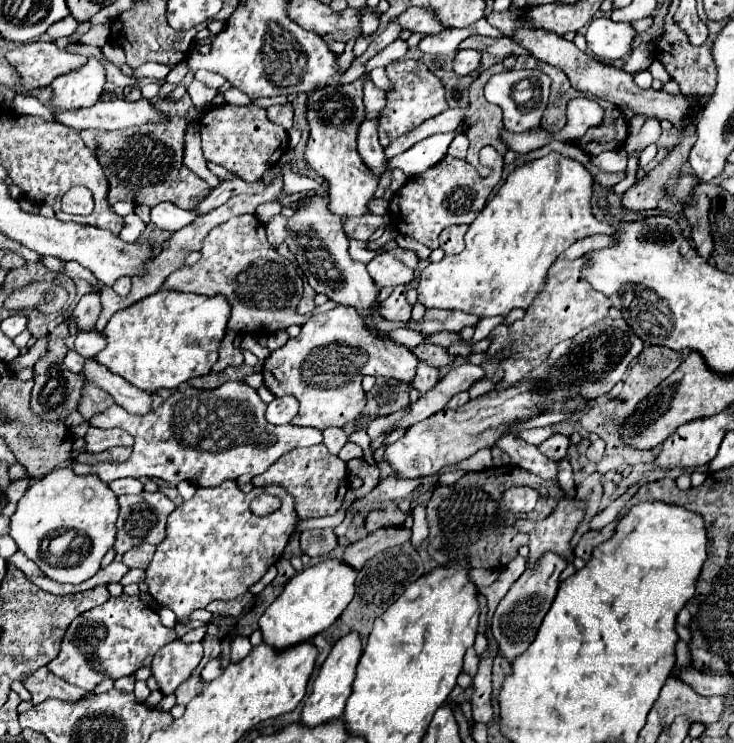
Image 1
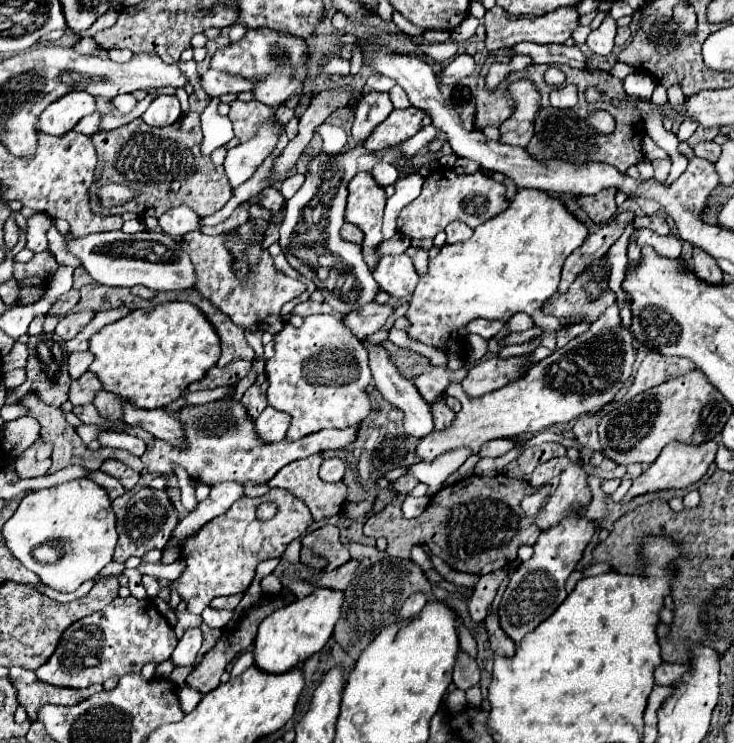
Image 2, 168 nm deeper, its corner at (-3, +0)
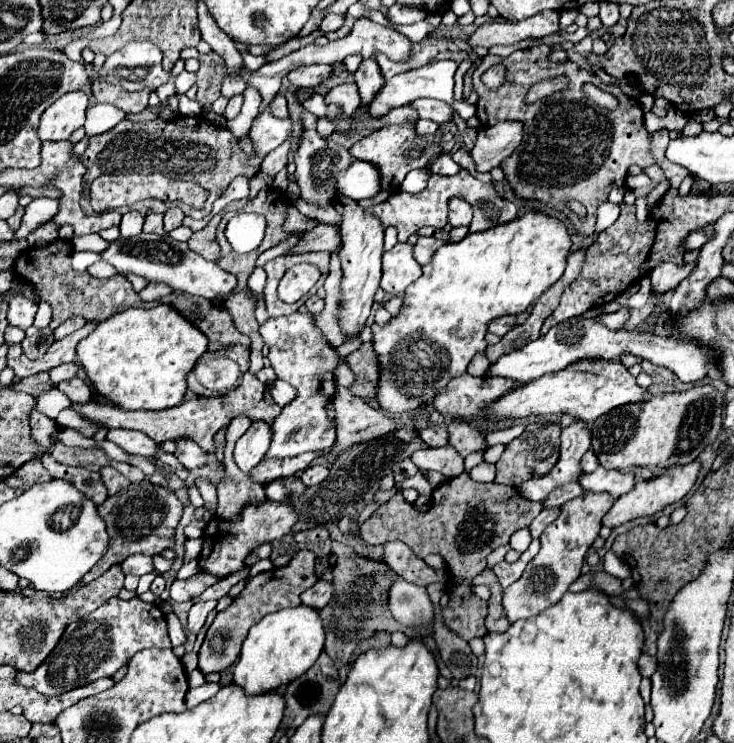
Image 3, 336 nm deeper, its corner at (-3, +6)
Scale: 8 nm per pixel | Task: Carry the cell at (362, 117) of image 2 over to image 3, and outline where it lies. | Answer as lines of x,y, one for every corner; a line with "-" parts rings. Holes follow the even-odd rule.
363,59
361,61
359,69
355,71
355,83
359,87
359,95
363,99
363,105
367,105
377,95
381,85
385,83
375,59

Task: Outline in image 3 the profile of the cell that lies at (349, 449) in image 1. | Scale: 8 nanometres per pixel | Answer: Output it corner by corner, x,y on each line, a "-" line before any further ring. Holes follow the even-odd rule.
315,463
315,465
311,465
309,469
305,469
305,471
301,473
301,481
303,481
307,487
309,487
309,485
319,485
323,479
327,479
327,475
329,475
327,467
321,465
321,463

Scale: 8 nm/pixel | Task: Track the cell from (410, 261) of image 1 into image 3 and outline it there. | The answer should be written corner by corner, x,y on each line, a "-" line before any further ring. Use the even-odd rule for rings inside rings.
419,237
417,245
415,245
415,259
419,265
429,263
429,259
433,257
433,253
443,247
445,241
443,239
435,239
435,237

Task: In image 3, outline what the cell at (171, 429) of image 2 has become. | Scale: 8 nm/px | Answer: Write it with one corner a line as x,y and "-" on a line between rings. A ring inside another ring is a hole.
179,439
179,441
175,441
175,445
177,445
175,457
179,459
179,463
185,469
191,471
191,469
207,465
207,453
197,443
193,443
191,439

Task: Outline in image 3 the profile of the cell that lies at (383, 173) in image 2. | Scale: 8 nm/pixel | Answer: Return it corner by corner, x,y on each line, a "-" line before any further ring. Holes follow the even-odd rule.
353,161
341,175
337,175
335,191
337,195
345,195
349,199
361,201
373,197
379,189
379,173
377,167
365,161

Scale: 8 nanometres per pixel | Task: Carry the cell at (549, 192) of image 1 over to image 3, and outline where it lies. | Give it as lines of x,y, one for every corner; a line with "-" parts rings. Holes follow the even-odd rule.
529,211
511,223
497,225
481,233
469,233
459,243
443,245
433,255
431,263
423,267
423,275
405,289
399,315
389,319
385,325
371,325
373,351
377,355
377,363
381,363
381,379
375,393
379,407
389,413
411,413
417,407
429,405
449,379
463,375
469,361
477,353
485,351
489,321
503,315
523,313
541,297
543,291
561,279
569,247
571,239
565,225
555,217
537,211

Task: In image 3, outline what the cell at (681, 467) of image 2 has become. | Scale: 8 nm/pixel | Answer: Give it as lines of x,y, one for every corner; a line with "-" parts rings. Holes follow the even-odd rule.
695,461
695,463
689,463
689,465
681,465
681,467
669,467
669,469
661,471
661,475
655,477
655,479
639,481
633,491
629,491
627,495
621,495
613,503
613,507
603,517
603,525
613,529
613,527
619,527
619,525
623,525
627,521
633,521
637,517
651,517
651,515
663,511
665,507
681,501
691,491
691,487
695,485
697,473
699,473
699,463

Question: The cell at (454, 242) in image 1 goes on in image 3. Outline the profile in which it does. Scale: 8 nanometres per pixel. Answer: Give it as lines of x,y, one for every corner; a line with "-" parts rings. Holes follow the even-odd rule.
453,197
449,201
449,223
453,227
461,227
461,225
467,227
471,223
471,217
473,217
473,209
465,199

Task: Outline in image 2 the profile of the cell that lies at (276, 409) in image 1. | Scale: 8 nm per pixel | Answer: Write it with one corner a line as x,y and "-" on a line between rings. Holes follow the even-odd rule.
271,405
265,407
255,421
257,435
263,441
281,441
287,433
287,427
289,427
289,413
281,413

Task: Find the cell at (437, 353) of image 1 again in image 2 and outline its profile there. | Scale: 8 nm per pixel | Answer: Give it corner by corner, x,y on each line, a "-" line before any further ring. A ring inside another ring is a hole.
383,341
385,349
391,353
395,365
399,367
399,371
407,377
407,379
413,379
417,373
423,373
423,371
429,371
431,369
431,363
427,357
419,355
419,353
413,353
409,349
403,349
403,347
397,347
393,345
391,341

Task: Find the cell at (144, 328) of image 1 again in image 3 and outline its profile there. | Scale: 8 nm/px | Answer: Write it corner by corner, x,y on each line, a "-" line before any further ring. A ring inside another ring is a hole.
157,305
153,309
127,309
99,323
95,331
89,333
77,345
75,361
87,373
91,389
97,395
105,397
109,403
121,407
123,411
137,411
137,409
161,411
175,407
183,401
187,389
185,377
205,351
207,351
207,337
197,327
187,323
187,319
181,319
181,315
177,315
173,307

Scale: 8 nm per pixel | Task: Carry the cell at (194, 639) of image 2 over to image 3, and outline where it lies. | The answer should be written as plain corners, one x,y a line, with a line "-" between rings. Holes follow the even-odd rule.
197,601
197,603
189,609
189,623
187,623
189,633
197,633
197,631
203,627
209,611
215,609
215,605
217,605
217,601

